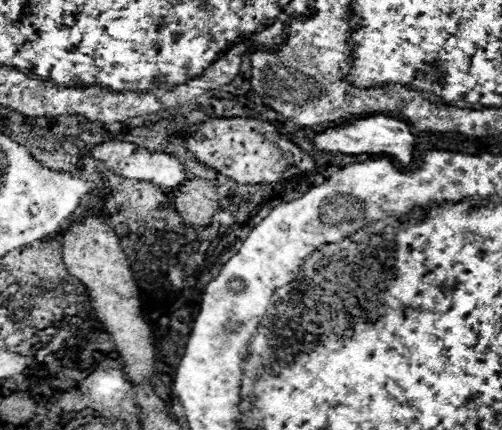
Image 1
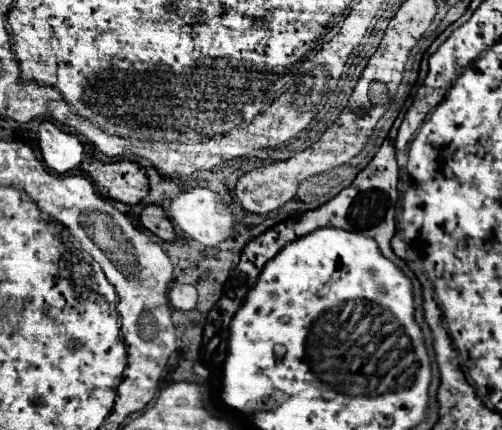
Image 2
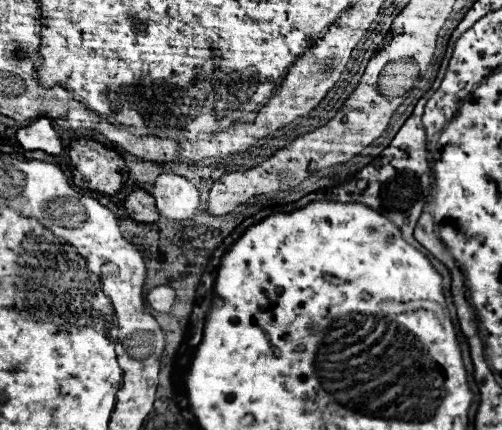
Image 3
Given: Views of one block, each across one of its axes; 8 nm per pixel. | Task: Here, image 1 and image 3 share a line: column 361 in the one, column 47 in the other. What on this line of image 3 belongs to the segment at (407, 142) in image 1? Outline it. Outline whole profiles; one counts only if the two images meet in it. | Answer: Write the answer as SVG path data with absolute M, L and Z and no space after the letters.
M40 118L34 124L20 128L16 132L16 140L22 144L24 150L42 150L46 154L60 154L62 152L60 138L48 118Z

